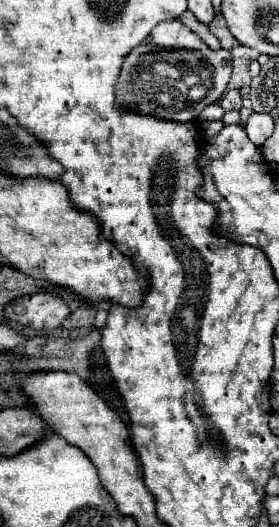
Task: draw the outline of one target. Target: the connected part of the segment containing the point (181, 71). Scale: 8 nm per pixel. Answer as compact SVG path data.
M180 20L162 22L150 32L150 36L132 52L122 64L120 76L114 86L116 104L120 110L142 112L144 116L154 116L170 122L194 122L200 112L218 102L226 92L232 74L230 52L212 52L200 36L196 36Z

